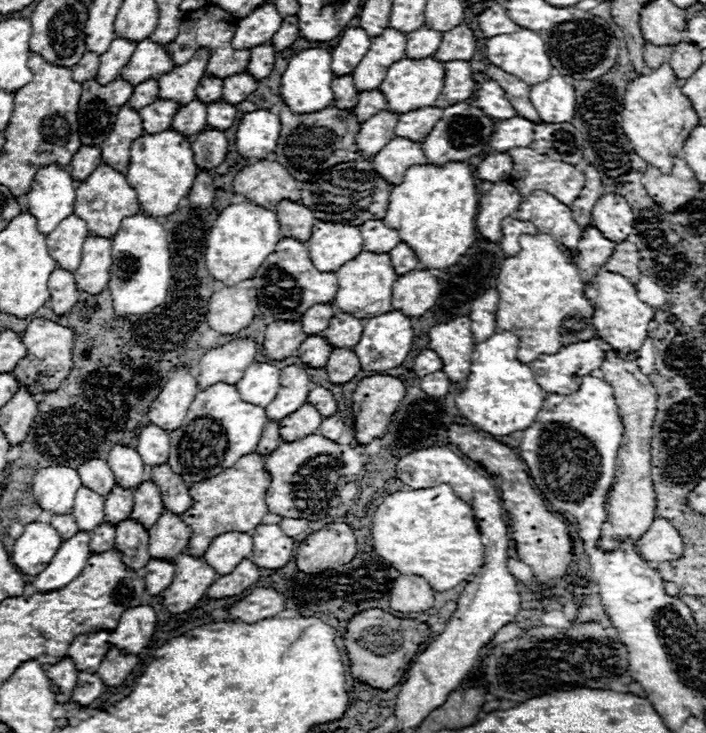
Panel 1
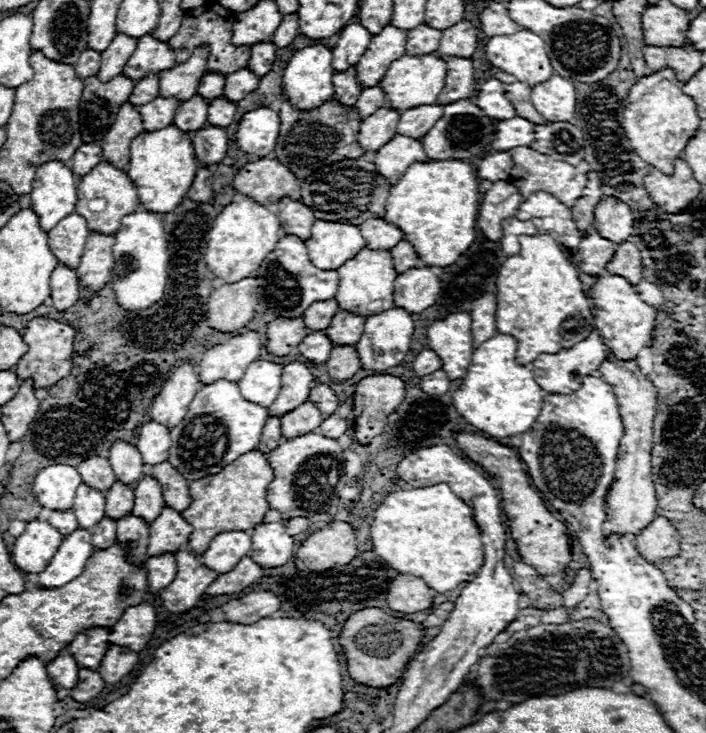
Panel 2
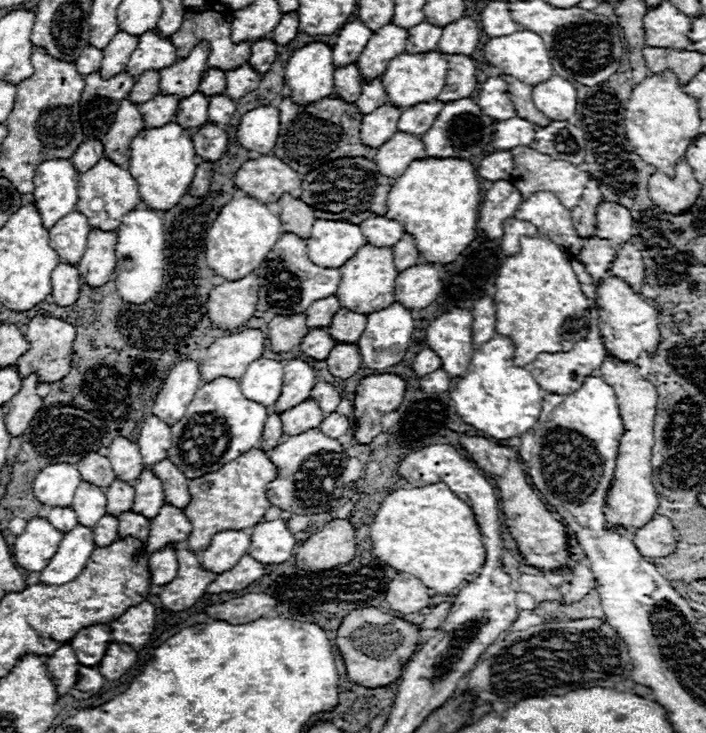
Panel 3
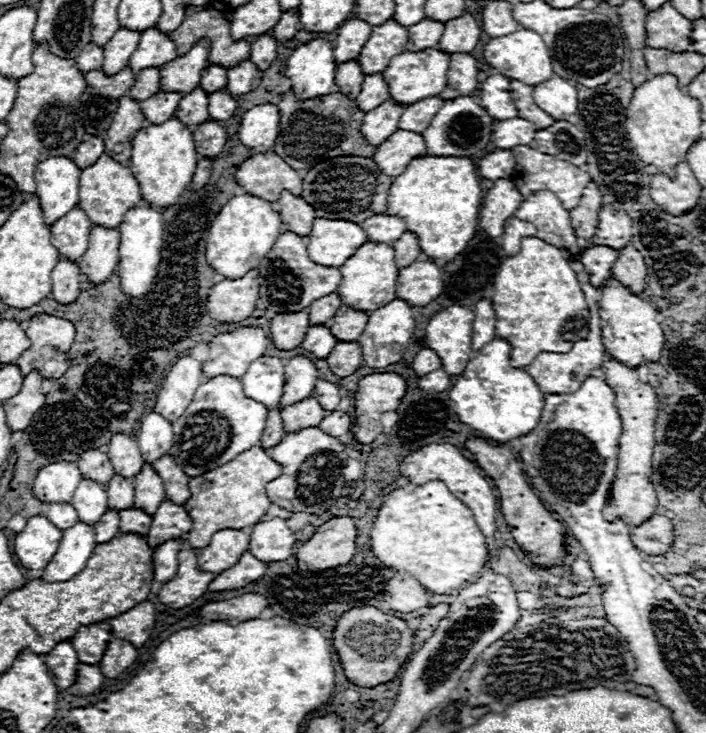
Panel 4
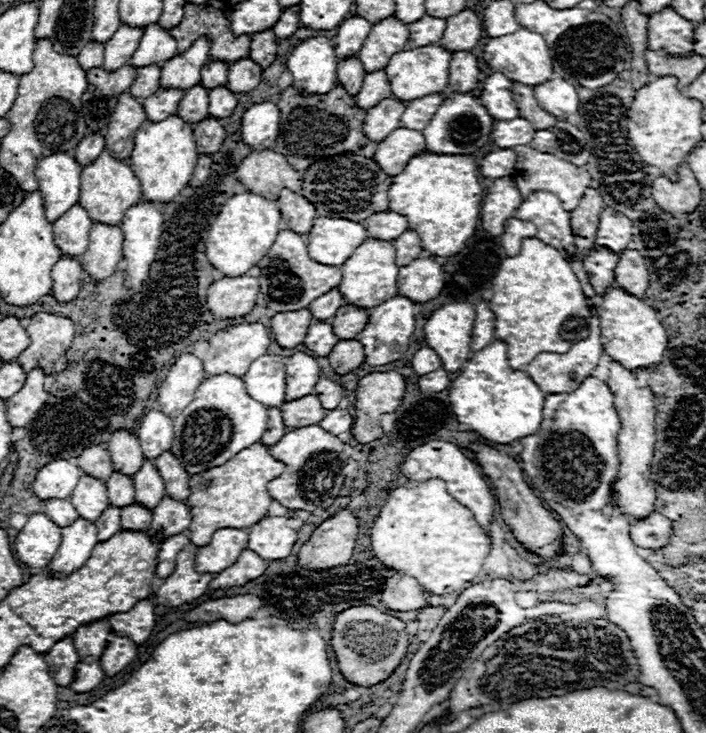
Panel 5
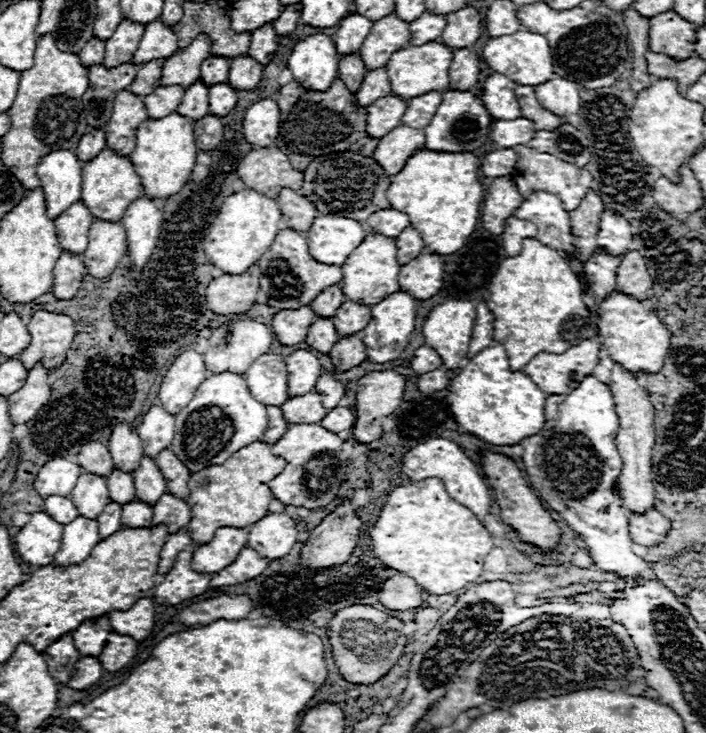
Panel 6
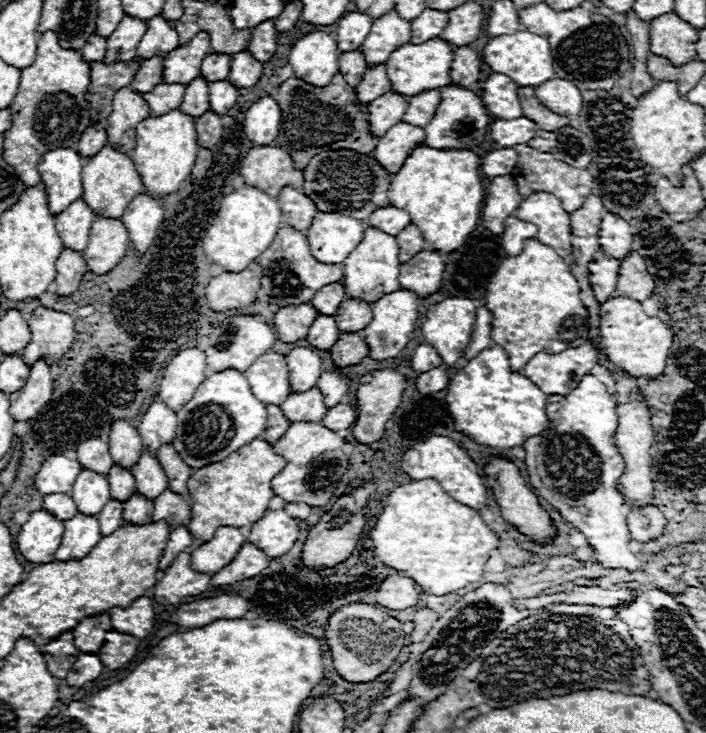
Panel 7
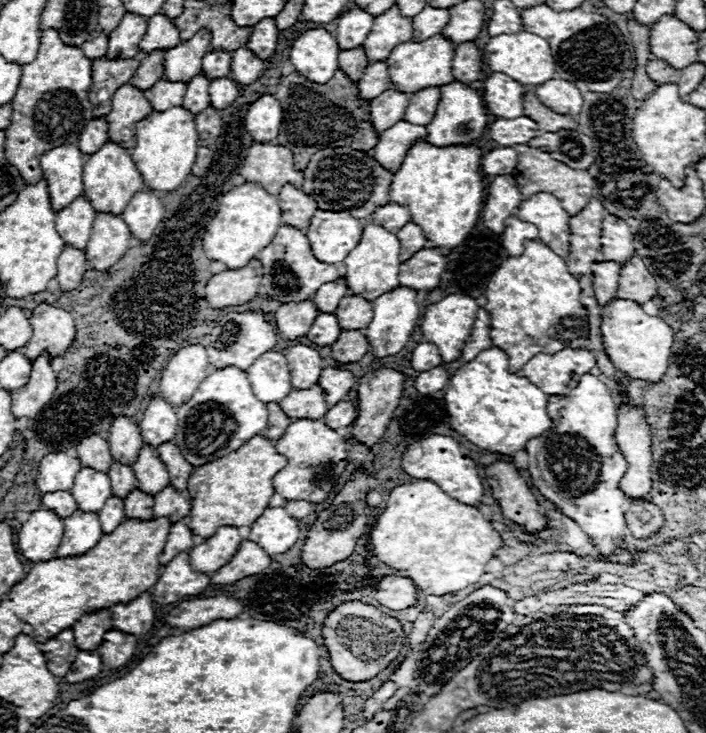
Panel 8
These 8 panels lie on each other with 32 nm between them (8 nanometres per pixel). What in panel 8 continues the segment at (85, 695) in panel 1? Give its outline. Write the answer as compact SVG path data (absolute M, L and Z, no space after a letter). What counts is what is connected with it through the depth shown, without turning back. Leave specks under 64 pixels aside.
M80 650L78 656L76 656L76 662L72 664L68 676L64 676L64 680L68 684L80 684L84 680L90 680L94 676L98 676L102 670L102 662L100 662L100 656L98 652L84 652Z

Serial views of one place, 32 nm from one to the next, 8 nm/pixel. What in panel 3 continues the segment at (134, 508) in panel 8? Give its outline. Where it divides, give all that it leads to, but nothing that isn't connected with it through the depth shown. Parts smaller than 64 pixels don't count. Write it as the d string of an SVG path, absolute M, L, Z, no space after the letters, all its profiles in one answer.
M124 512L118 518L118 538L138 538L142 544L148 542L148 530L150 530L150 522L134 512Z

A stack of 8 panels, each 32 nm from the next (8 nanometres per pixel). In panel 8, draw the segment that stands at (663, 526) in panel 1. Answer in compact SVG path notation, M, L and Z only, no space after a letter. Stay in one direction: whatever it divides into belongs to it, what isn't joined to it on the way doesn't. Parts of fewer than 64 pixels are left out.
M642 500L630 502L630 508L624 518L634 538L648 538L656 534L664 524L664 516L660 508L652 502L642 502Z

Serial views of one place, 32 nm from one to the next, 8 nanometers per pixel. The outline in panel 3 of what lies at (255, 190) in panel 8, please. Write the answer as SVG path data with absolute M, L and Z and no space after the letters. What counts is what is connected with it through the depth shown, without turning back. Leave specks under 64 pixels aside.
M250 196L234 198L228 202L206 236L206 262L208 266L228 282L240 280L256 270L264 256L274 248L280 238L280 218L270 212L268 204L262 204Z

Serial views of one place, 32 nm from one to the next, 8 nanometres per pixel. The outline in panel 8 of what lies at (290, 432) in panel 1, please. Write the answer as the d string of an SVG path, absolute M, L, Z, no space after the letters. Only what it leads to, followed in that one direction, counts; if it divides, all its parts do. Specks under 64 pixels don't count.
M316 384L308 388L308 392L302 392L304 398L296 396L296 390L292 390L282 402L280 408L284 408L286 416L292 420L320 420L328 412L328 404L324 402L324 392Z

